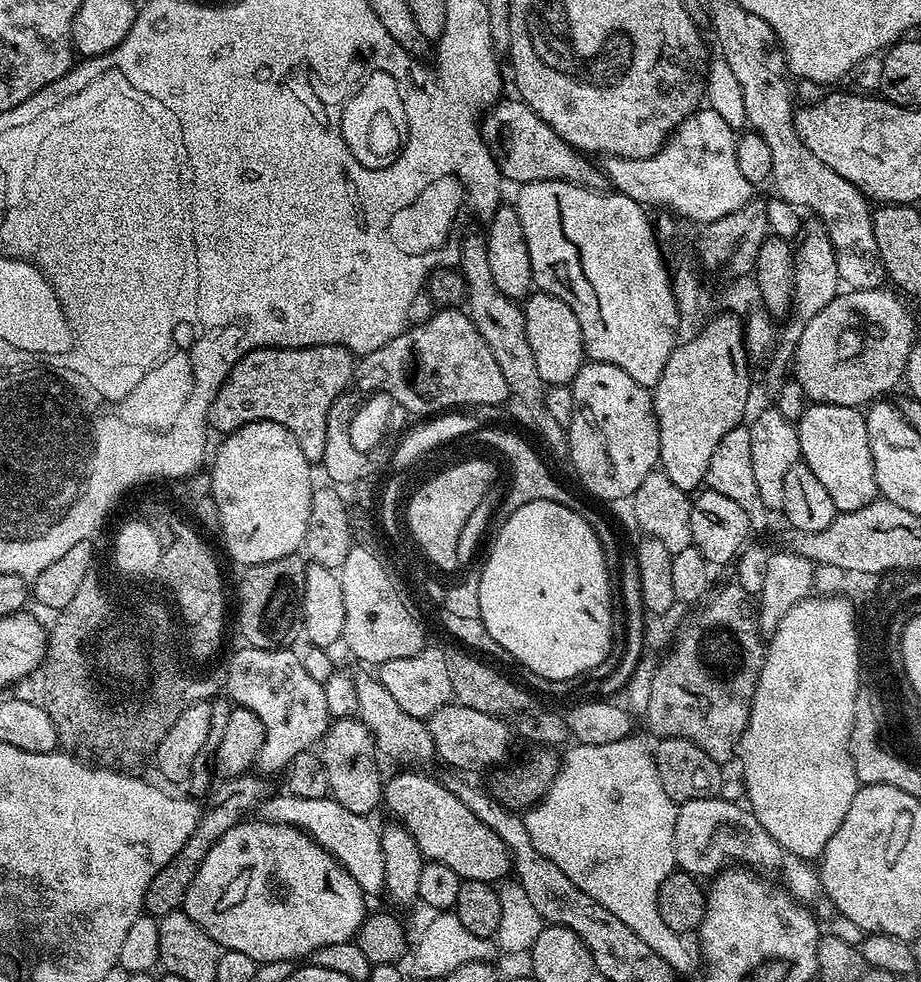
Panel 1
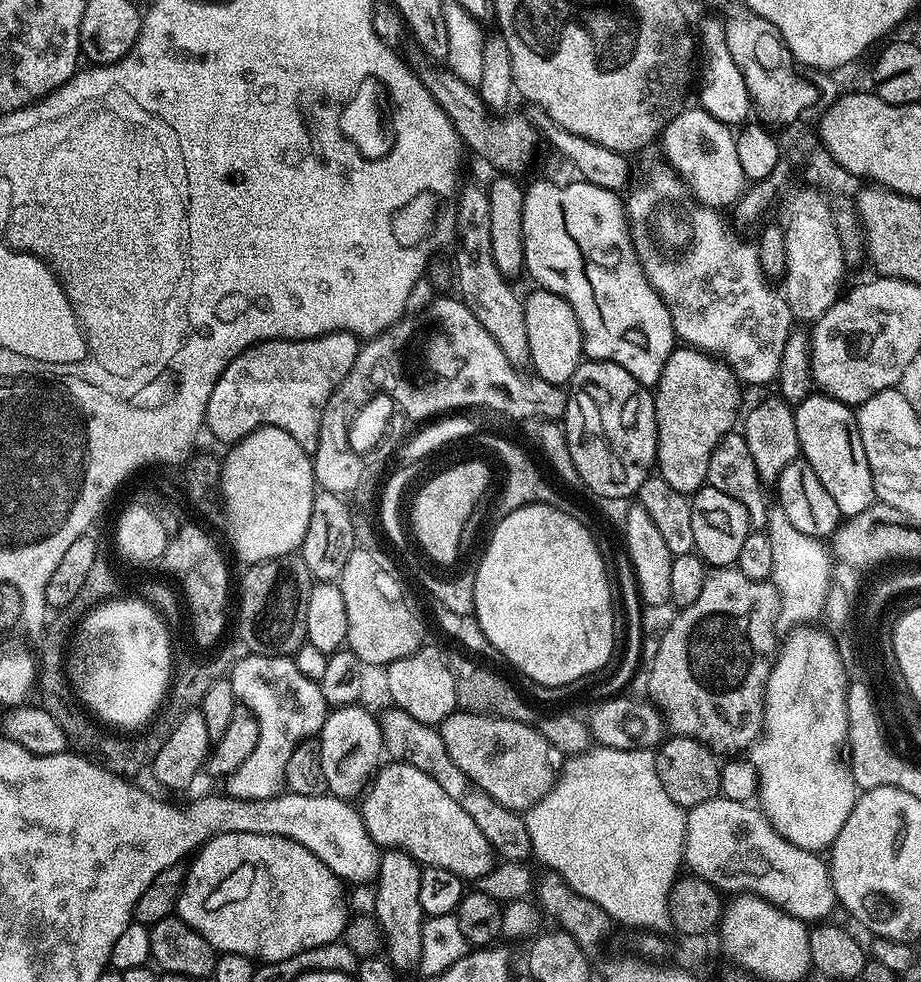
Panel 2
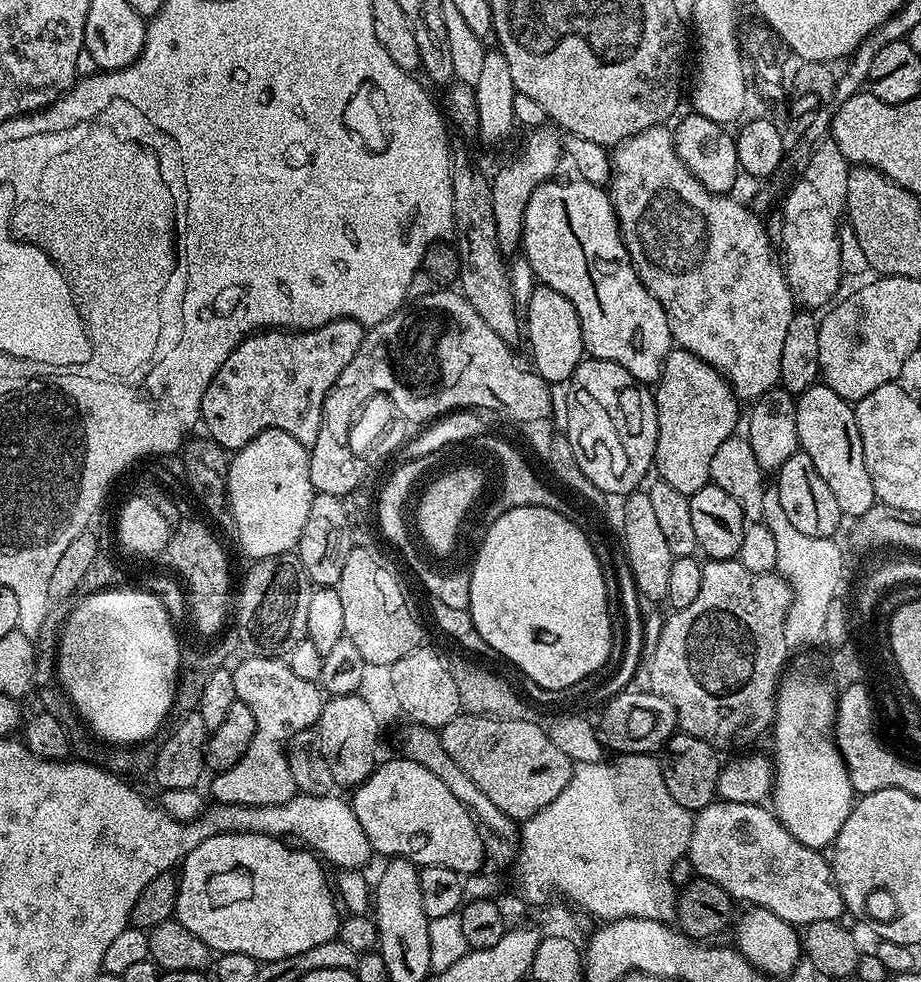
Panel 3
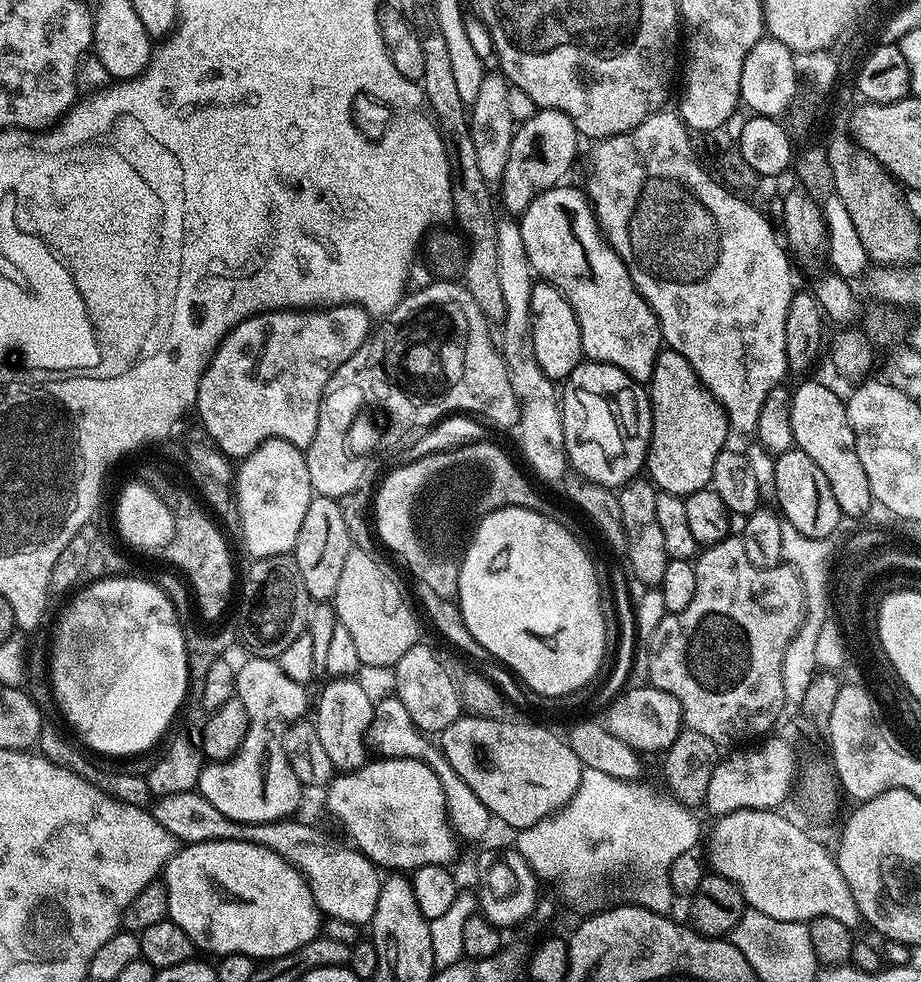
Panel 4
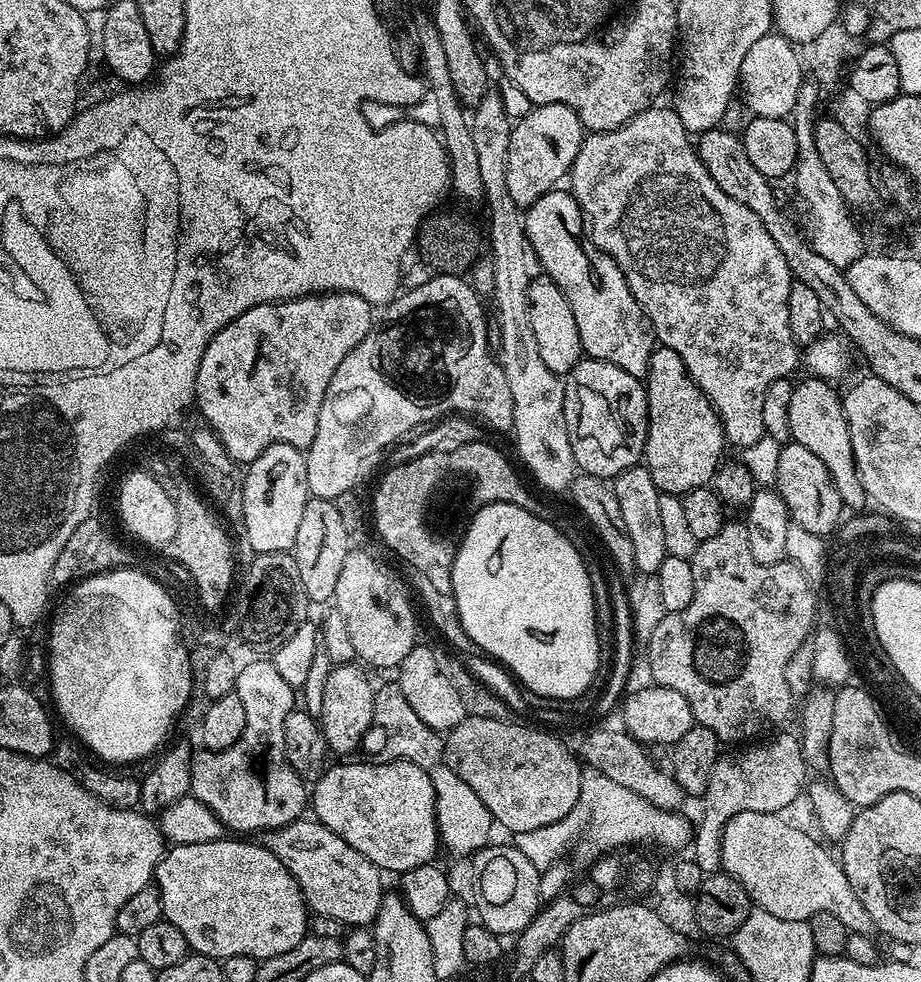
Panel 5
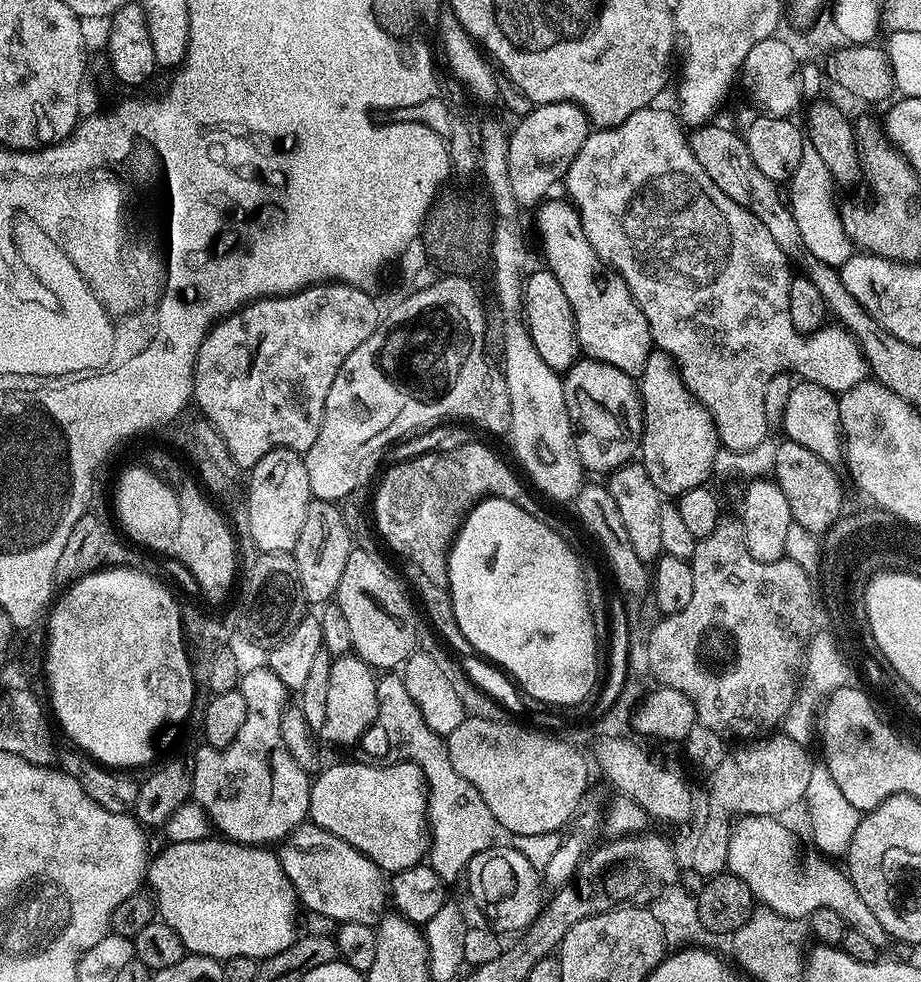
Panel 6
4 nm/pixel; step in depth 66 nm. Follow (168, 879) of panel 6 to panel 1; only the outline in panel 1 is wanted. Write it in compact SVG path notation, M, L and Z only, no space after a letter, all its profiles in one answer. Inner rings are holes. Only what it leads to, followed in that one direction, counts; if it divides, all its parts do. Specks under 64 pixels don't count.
M248 818L226 830L226 834L222 834L222 838L210 850L210 854L206 854L202 866L198 866L198 874L194 874L194 882L190 882L190 890L186 894L182 910L191 920L198 922L198 926L202 926L202 930L206 930L206 934L210 934L210 938L214 938L214 942L219 944L221 949L238 950L242 954L250 954L250 958L254 958L260 964L269 964L279 960L296 962L299 961L299 956L311 957L312 953L317 952L322 946L334 946L338 942L351 941L366 917L364 900L366 901L366 893L358 886L358 882L354 882L347 870L321 844L315 844L305 832L301 832L299 828L292 828L289 824L272 824L269 820Z

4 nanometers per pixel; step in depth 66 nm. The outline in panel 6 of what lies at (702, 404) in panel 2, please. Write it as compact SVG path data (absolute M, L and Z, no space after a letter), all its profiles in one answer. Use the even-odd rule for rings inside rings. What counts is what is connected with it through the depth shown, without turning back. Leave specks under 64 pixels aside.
M653 350L638 377L638 387L644 423L638 460L650 474L650 482L664 498L679 498L686 490L705 487L713 479L714 458L722 445L706 406L684 384L675 358Z

